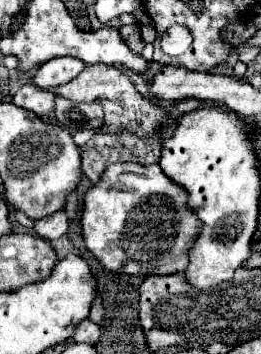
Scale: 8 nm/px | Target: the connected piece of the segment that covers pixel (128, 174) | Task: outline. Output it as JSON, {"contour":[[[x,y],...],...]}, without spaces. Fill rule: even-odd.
{"contour":[[[117,163],[105,169],[101,181],[89,187],[85,195],[85,209],[81,217],[83,239],[87,249],[97,257],[97,261],[115,273],[125,275],[171,275],[187,269],[189,251],[199,237],[201,223],[195,211],[187,203],[189,195],[177,183],[171,183],[159,165],[139,165],[139,163]]]}

